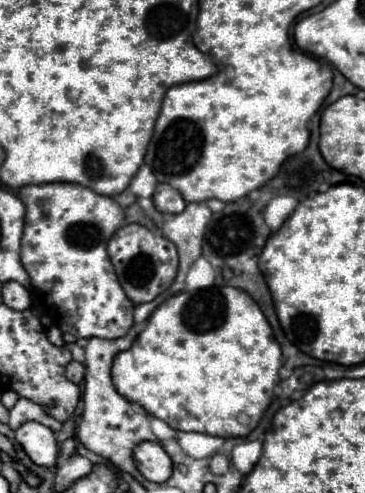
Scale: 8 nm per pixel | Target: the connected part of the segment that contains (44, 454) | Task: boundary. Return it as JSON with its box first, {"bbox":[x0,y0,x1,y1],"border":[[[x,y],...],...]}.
{"bbox":[16,421,58,467],"border":[[[26,421],[16,429],[16,441],[24,447],[26,455],[42,467],[52,467],[58,457],[54,431],[42,423]]]}

